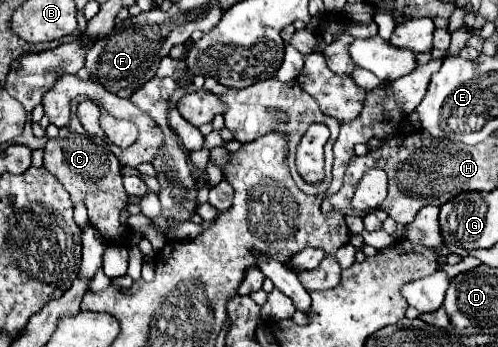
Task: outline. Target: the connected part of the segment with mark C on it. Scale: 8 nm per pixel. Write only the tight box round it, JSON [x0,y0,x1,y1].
[44,114,128,240]

